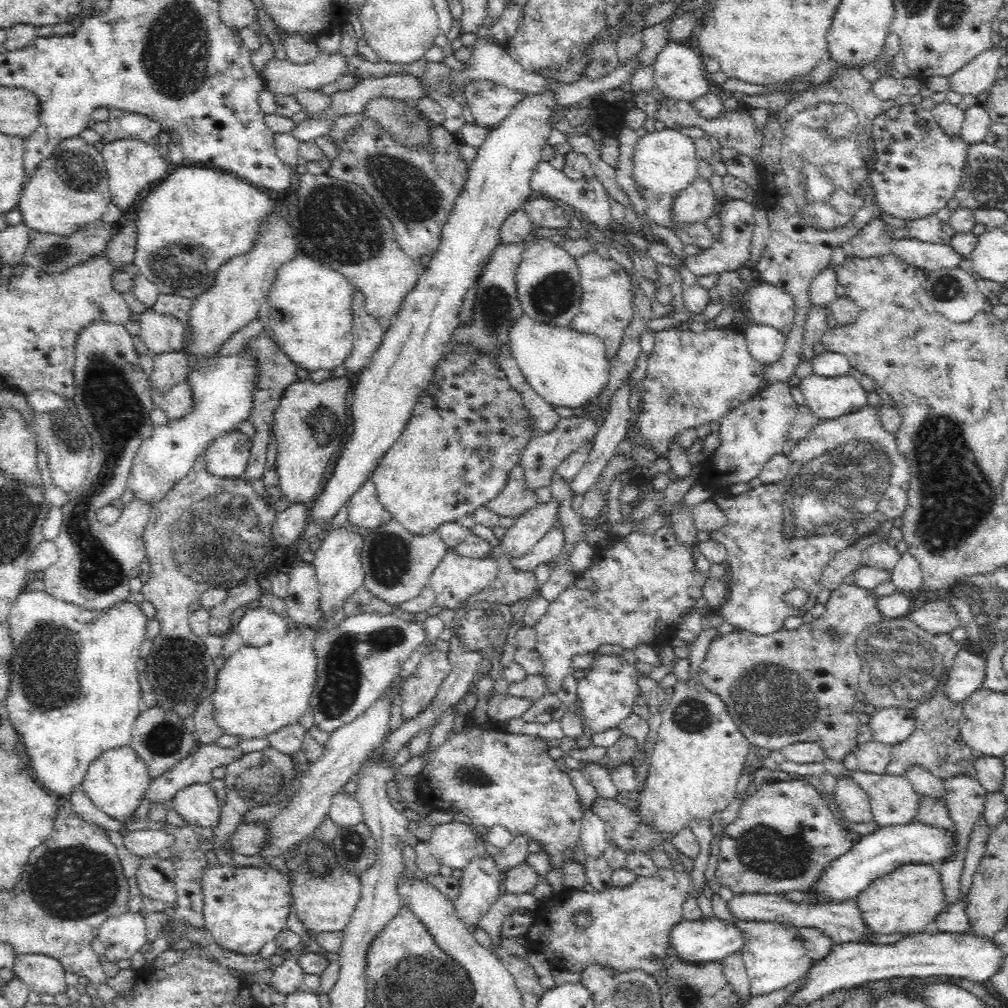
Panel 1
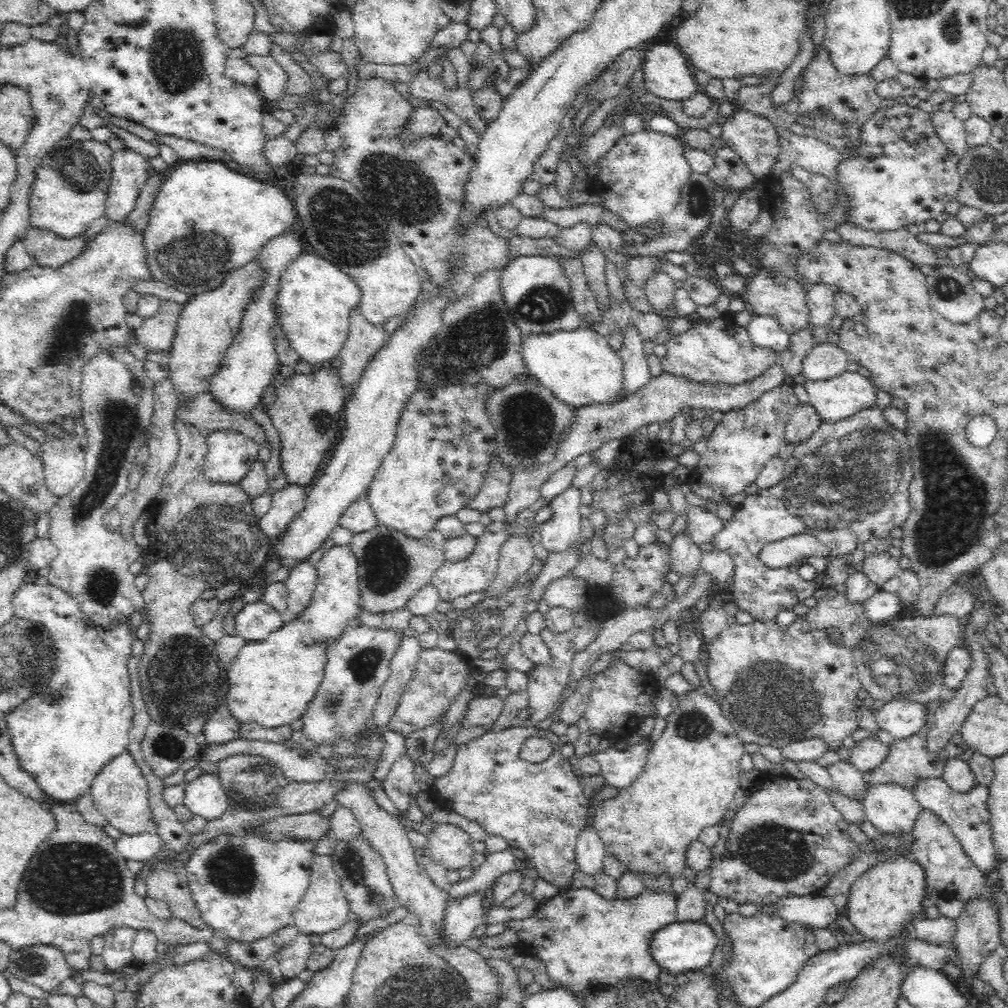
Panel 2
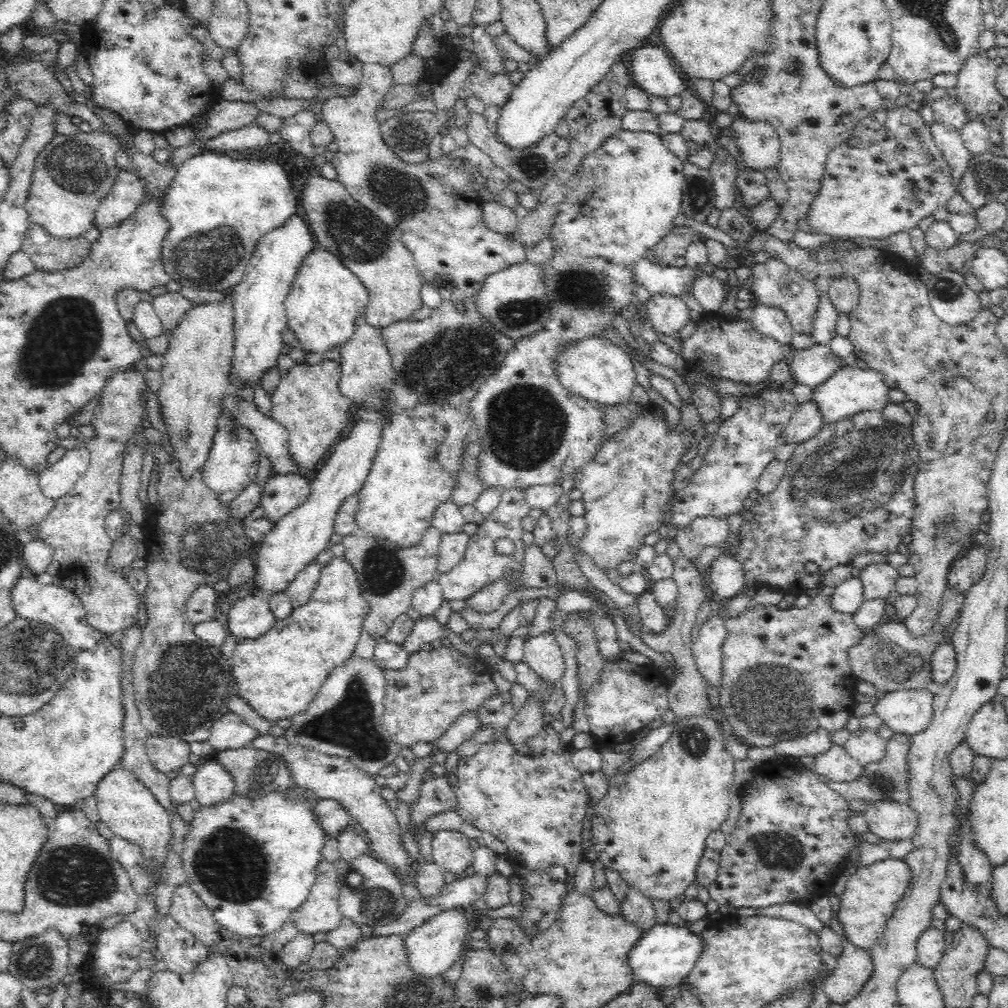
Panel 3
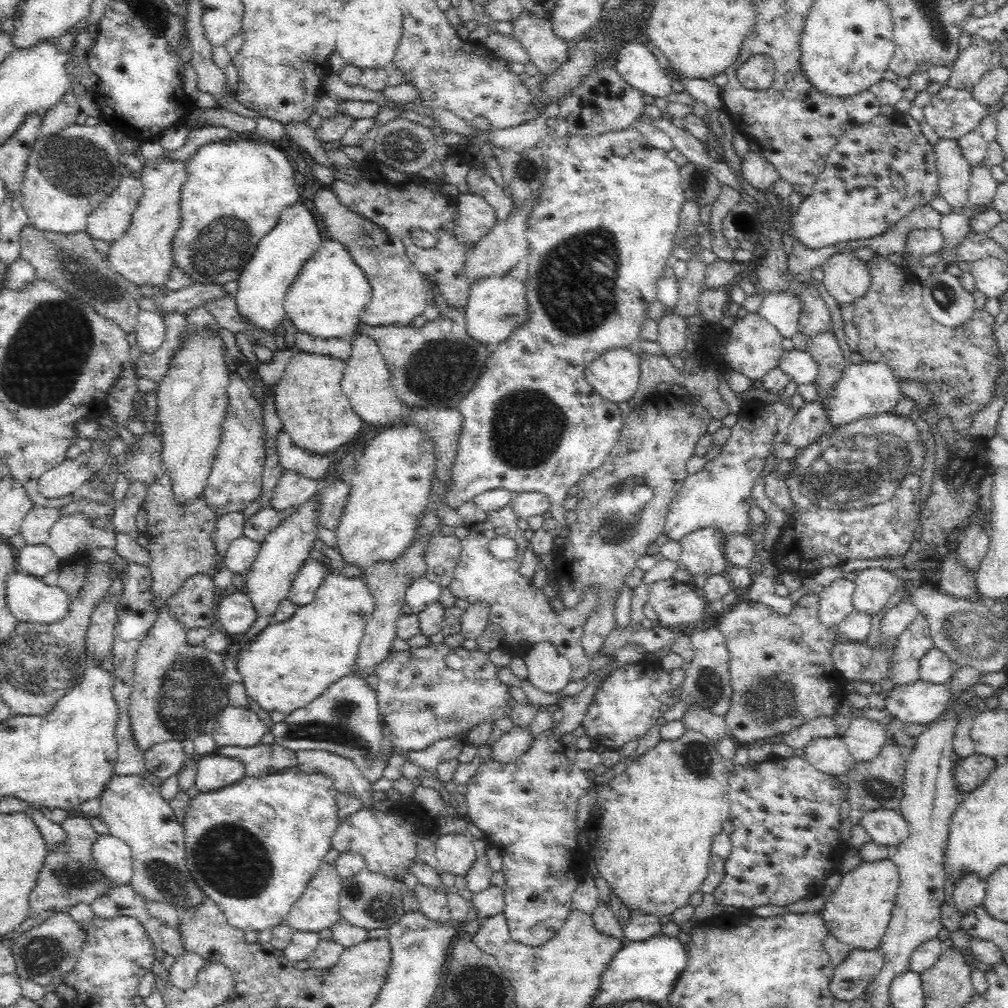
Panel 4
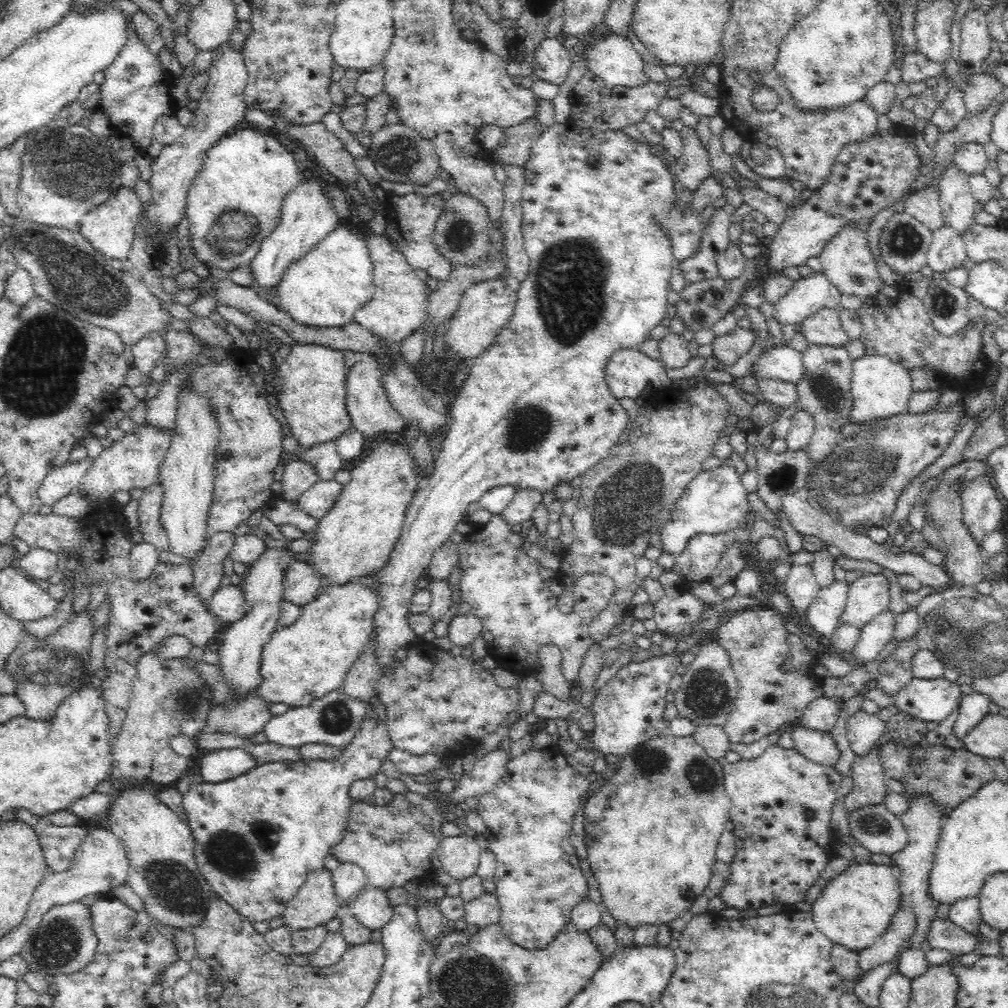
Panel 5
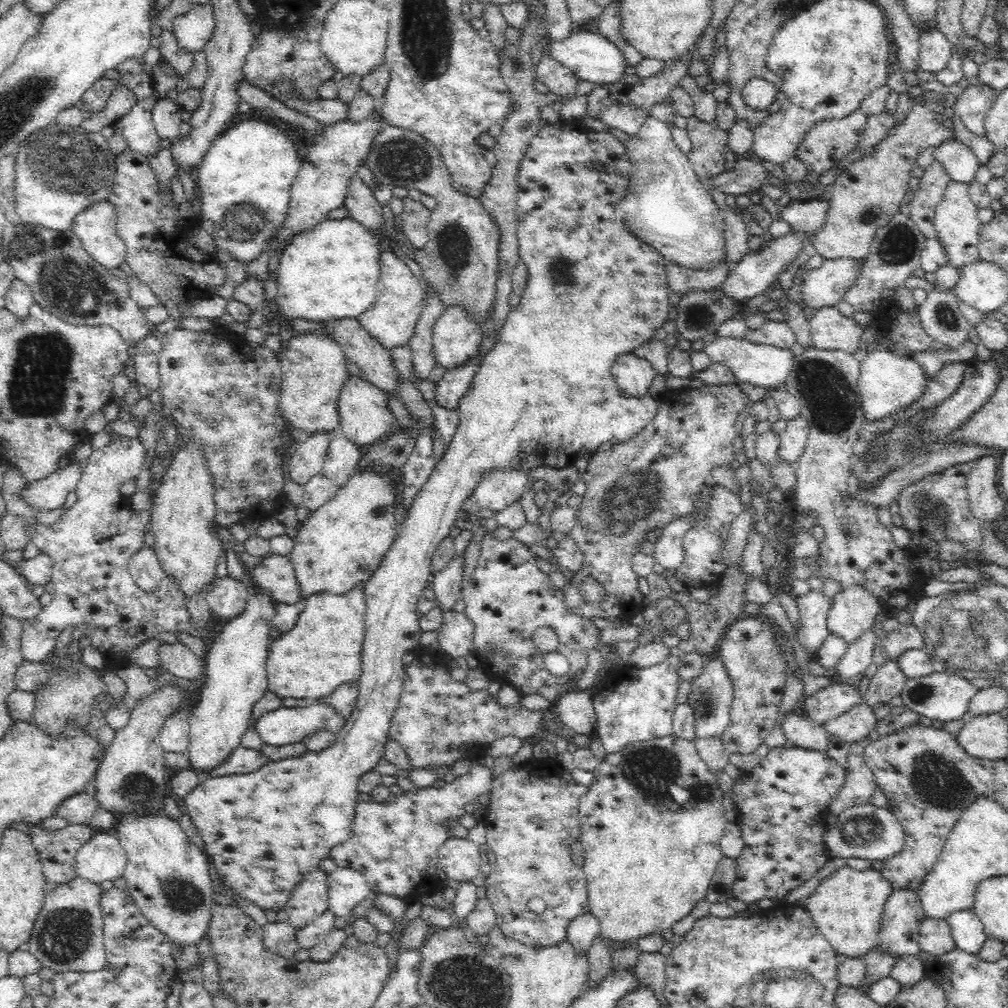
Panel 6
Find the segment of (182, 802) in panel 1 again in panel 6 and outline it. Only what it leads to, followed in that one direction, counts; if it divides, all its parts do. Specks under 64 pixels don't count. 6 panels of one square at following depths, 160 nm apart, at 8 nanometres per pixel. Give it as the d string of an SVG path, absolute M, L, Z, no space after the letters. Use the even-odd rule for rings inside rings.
M238 745L221 763L214 765L207 773L212 778L251 773L268 762L266 756L257 749Z

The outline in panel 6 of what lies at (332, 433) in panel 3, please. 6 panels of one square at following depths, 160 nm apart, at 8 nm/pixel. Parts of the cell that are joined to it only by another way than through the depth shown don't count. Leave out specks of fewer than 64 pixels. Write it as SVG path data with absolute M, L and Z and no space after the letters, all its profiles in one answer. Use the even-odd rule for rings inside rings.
M314 335L293 336L283 342L282 348L276 352L281 368L281 385L279 386L278 408L284 420L300 437L312 436L316 432L334 432L340 427L338 398L344 383L350 377L346 369L346 355L342 347L332 337L316 337Z

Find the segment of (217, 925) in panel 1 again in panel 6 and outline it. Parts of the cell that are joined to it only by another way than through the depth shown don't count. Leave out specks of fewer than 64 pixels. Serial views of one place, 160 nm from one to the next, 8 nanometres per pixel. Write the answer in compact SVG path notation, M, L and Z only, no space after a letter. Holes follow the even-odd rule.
M562 120L552 125L544 125L540 132L530 139L526 154L522 158L522 162L520 162L517 179L518 250L519 257L522 257L526 265L528 265L528 282L526 288L522 291L522 296L519 298L520 303L506 317L496 344L480 360L476 372L471 376L467 391L459 398L455 408L456 414L458 414L458 426L456 426L456 430L454 430L454 434L450 438L450 444L445 446L444 456L434 465L430 476L412 499L412 504L408 508L404 522L400 524L402 532L398 534L395 542L386 552L380 567L364 583L367 610L365 613L366 632L362 648L361 677L359 678L360 684L358 684L360 692L358 692L356 706L350 718L347 718L344 728L338 732L336 740L326 750L320 752L306 751L300 757L286 757L279 761L269 761L251 773L239 773L238 775L216 778L209 777L185 796L184 802L188 809L189 817L198 830L200 840L204 842L204 854L208 856L207 860L210 860L210 864L218 872L219 880L237 898L242 898L242 900L258 906L264 912L278 912L278 910L285 908L292 891L302 882L304 876L318 869L320 860L329 858L330 851L335 846L344 844L349 839L352 820L358 804L358 781L366 772L376 769L380 758L384 756L386 742L391 738L389 735L391 718L394 714L405 676L405 665L402 664L402 658L406 652L412 652L414 649L419 648L422 631L419 628L420 616L417 614L416 608L418 598L423 595L423 590L434 576L431 568L432 558L442 540L449 538L450 528L459 519L458 512L462 510L462 504L468 502L470 496L473 496L476 486L486 476L490 476L490 470L491 472L514 470L527 475L532 470L540 468L540 466L542 468L555 468L556 470L570 468L578 460L582 460L582 458L586 458L590 454L593 455L604 442L621 442L632 438L646 426L649 420L654 418L657 412L657 400L652 398L650 394L646 393L640 398L624 397L611 377L611 368L616 357L622 354L630 354L634 348L638 348L638 346L642 346L642 344L654 338L656 331L663 328L664 323L668 320L668 312L670 312L671 305L667 282L668 276L666 276L668 265L666 257L658 252L654 245L642 241L640 237L634 236L626 228L626 216L628 214L620 208L620 202L626 200L632 192L631 185L634 178L638 178L634 163L628 159L628 153L626 152L628 152L628 147L624 145L624 141L620 141L616 136L609 134L608 130L594 132L594 130L588 130L584 126L576 126L576 122L568 124L568 122L562 122Z

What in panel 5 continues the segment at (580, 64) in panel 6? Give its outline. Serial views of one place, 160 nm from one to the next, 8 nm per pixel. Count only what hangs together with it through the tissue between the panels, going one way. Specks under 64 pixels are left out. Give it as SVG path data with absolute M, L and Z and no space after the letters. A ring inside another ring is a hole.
M613 33L592 45L589 45L585 39L579 49L587 61L587 69L600 76L608 89L614 86L637 88L651 82L650 76L646 74L643 56L636 51L636 48L624 35Z

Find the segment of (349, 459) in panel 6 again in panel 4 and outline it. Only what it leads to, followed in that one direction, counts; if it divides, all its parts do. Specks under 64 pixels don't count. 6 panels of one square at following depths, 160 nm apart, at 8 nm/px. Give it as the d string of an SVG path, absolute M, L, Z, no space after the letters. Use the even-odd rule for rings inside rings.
M284 430L276 434L276 454L283 470L297 472L304 478L320 481L334 465L334 455L314 456L292 444L291 436Z

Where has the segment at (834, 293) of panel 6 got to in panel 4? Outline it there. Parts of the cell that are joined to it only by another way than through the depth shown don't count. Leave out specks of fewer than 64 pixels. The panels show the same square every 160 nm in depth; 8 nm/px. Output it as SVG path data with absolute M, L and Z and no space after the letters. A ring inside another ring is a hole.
M789 292L764 294L757 313L778 330L783 338L790 338L799 332L801 304Z

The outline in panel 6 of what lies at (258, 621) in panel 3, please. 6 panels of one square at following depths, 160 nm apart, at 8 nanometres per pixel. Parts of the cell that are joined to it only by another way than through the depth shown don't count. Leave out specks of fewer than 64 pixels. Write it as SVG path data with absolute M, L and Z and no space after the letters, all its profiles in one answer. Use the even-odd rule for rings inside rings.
M232 577L215 578L210 587L205 598L212 614L231 619L242 614L249 593L241 580Z

